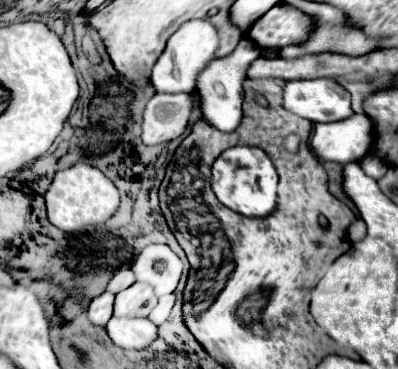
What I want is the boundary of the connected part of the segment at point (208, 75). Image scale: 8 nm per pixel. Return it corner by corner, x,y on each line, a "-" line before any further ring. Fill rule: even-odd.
241,39
241,45
237,45
233,55
227,55
223,59
217,59
211,63
205,73
197,79
197,95
201,97
201,111
203,117
217,129
221,131
233,131
241,123
241,103
243,103
243,79
249,63
261,55
259,49
253,49
249,41

